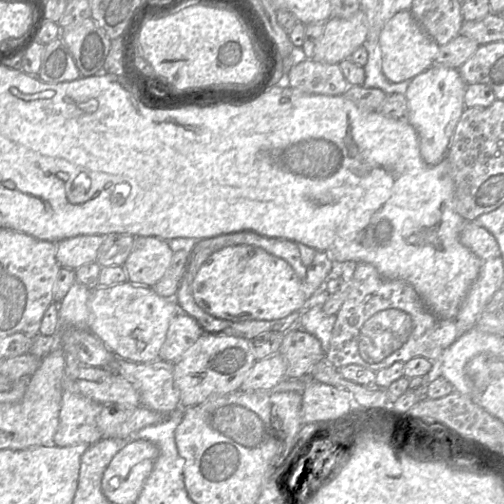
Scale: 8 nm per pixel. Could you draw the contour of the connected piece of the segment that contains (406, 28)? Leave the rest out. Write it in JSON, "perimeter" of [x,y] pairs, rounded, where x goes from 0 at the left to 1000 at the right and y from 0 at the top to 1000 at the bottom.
{"perimeter":[[[813,20],[788,24],[762,50],[752,87],[758,105],[758,141],[782,165],[817,157],[859,127],[873,91],[845,65]]]}

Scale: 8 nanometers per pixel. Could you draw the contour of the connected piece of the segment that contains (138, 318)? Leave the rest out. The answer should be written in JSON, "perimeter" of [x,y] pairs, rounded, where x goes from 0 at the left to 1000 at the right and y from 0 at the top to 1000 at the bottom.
{"perimeter":[[[256,558],[181,575],[175,655],[200,673],[232,712],[266,720],[313,712],[335,643],[355,619],[345,593],[319,589],[300,569]]]}

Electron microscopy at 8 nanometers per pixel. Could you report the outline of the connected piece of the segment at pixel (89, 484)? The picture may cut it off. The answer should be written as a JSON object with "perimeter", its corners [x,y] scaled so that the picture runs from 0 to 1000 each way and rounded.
{"perimeter":[[[208,869],[179,883],[159,913],[155,960],[163,958],[163,980],[169,984],[204,980],[200,954],[204,938],[224,905],[246,887],[252,873]]]}

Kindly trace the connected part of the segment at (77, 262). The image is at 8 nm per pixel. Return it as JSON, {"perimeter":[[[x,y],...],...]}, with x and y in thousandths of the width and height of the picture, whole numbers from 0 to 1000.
{"perimeter":[[[159,466],[113,480],[113,520],[121,532],[149,538],[167,524],[190,518],[202,478],[200,466]]]}

